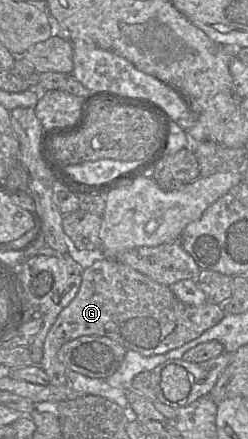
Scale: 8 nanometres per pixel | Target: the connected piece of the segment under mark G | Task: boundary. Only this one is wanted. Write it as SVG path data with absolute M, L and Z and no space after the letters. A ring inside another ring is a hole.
M99 258L92 266L84 269L77 295L60 312L50 328L44 341L40 367L48 375L50 385L65 386L67 367L59 360L58 352L70 340L87 335L105 336L126 350L136 351L142 356L160 355L199 337L224 316L222 305L207 301L198 306L186 304L174 295L170 286L158 283L114 258Z

